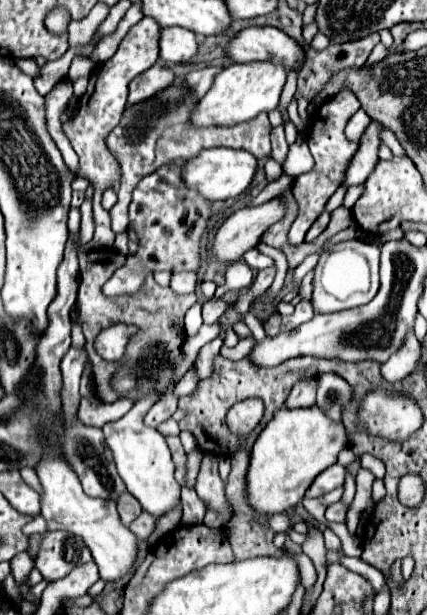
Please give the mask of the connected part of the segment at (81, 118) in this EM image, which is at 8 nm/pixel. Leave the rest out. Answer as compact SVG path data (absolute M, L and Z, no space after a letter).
M142 18L136 26L132 26L128 30L128 34L124 36L124 40L120 42L118 52L110 60L100 64L96 68L96 72L92 74L86 94L80 98L80 108L78 108L76 118L72 118L64 124L64 132L66 132L72 148L76 150L76 154L80 158L80 164L78 164L80 168L76 174L80 178L88 178L90 186L94 186L92 204L94 204L96 230L94 230L94 238L86 244L88 250L104 250L104 248L114 246L116 234L110 228L110 214L100 206L100 198L102 198L104 190L118 186L122 170L120 170L118 162L110 156L110 152L106 150L104 138L120 122L122 112L126 110L130 80L156 64L156 60L158 60L158 36L160 36L160 28L158 28L158 22L154 22L152 18Z

